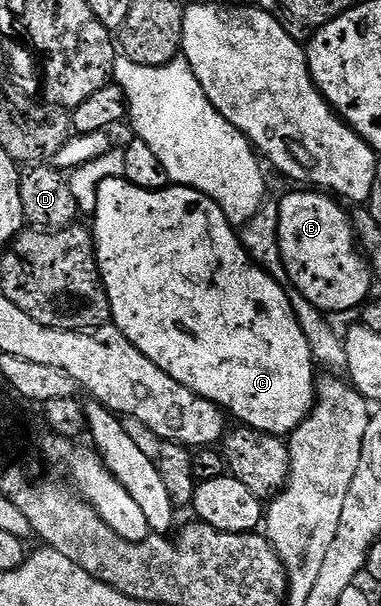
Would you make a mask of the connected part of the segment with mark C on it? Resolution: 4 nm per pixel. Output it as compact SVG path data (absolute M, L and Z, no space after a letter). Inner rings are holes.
M124 177L105 178L98 185L98 205L91 216L91 222L97 266L113 312L112 324L116 325L122 335L144 357L151 359L151 363L155 363L163 371L167 371L167 375L171 375L175 383L183 383L183 387L195 391L197 397L215 403L232 420L233 417L237 420L234 422L242 426L284 438L305 421L315 400L315 362L311 355L311 347L307 343L307 335L303 335L303 327L299 327L299 319L295 319L295 311L285 294L286 286L275 283L275 279L271 279L267 271L263 271L251 260L241 245L238 230L229 222L227 215L223 215L219 203L215 203L199 191L189 189L186 185L170 184L164 189L140 189Z

